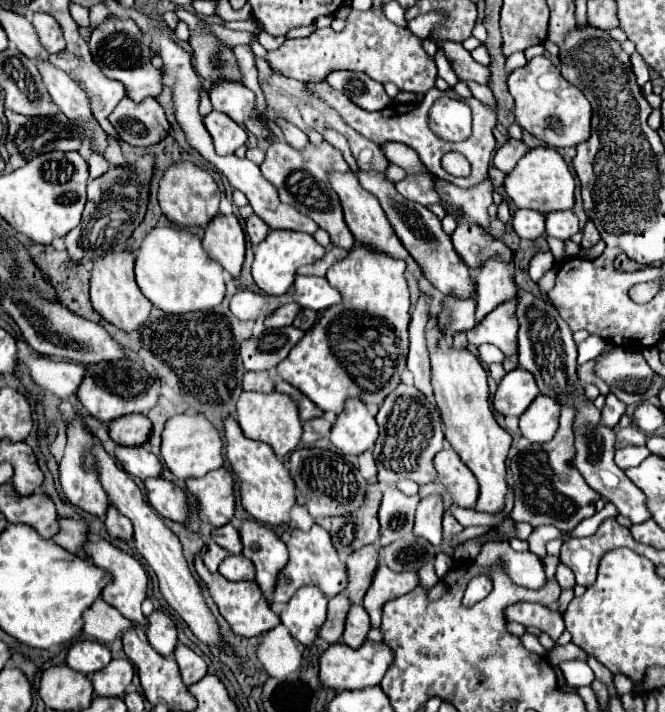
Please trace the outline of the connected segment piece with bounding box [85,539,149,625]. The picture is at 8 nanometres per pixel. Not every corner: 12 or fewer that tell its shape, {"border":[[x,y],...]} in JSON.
{"border":[[87,541],[97,567],[113,575],[103,601],[145,625],[141,603],[147,575],[141,563],[109,541]]}

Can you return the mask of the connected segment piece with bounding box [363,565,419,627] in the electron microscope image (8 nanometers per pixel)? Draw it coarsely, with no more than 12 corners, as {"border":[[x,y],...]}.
{"border":[[379,565],[363,607],[379,627],[381,607],[419,585],[417,571]]}

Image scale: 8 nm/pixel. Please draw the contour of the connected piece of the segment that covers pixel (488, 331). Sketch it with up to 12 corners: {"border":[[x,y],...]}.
{"border":[[515,299],[467,331],[471,345],[491,343],[517,353]]}

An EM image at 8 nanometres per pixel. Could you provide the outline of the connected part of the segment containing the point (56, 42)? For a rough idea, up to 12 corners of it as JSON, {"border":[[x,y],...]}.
{"border":[[35,13],[33,27],[47,53],[66,47],[59,23],[49,13]]}

